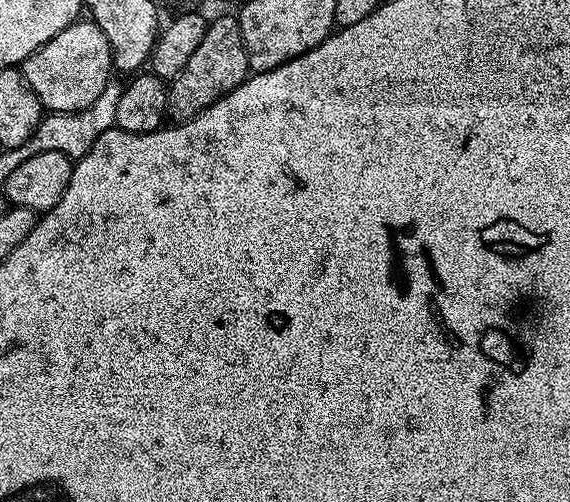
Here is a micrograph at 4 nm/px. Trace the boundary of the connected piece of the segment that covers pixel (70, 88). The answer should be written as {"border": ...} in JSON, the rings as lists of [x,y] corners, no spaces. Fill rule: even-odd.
{"border":[[[81,18],[66,26],[62,34],[54,34],[46,46],[27,56],[22,71],[24,81],[34,94],[38,94],[41,105],[49,113],[86,110],[86,106],[90,106],[90,102],[94,102],[113,79],[110,42],[91,19]]]}

